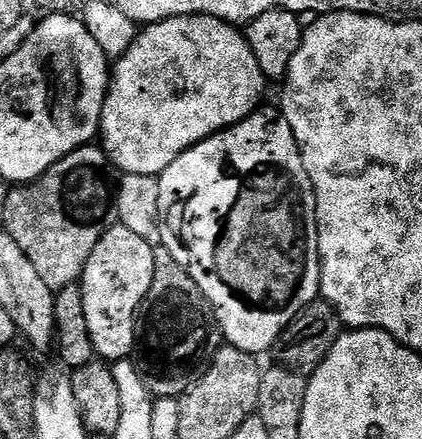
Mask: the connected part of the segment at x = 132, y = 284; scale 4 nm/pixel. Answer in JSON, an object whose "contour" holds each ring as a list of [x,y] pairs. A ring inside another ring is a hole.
{"contour":[[[121,225],[108,226],[97,241],[97,249],[89,253],[89,261],[83,270],[81,286],[85,297],[85,322],[89,325],[89,337],[93,337],[95,354],[103,361],[128,358],[137,347],[137,316],[143,299],[153,285],[156,248],[145,237],[137,237]]]}

